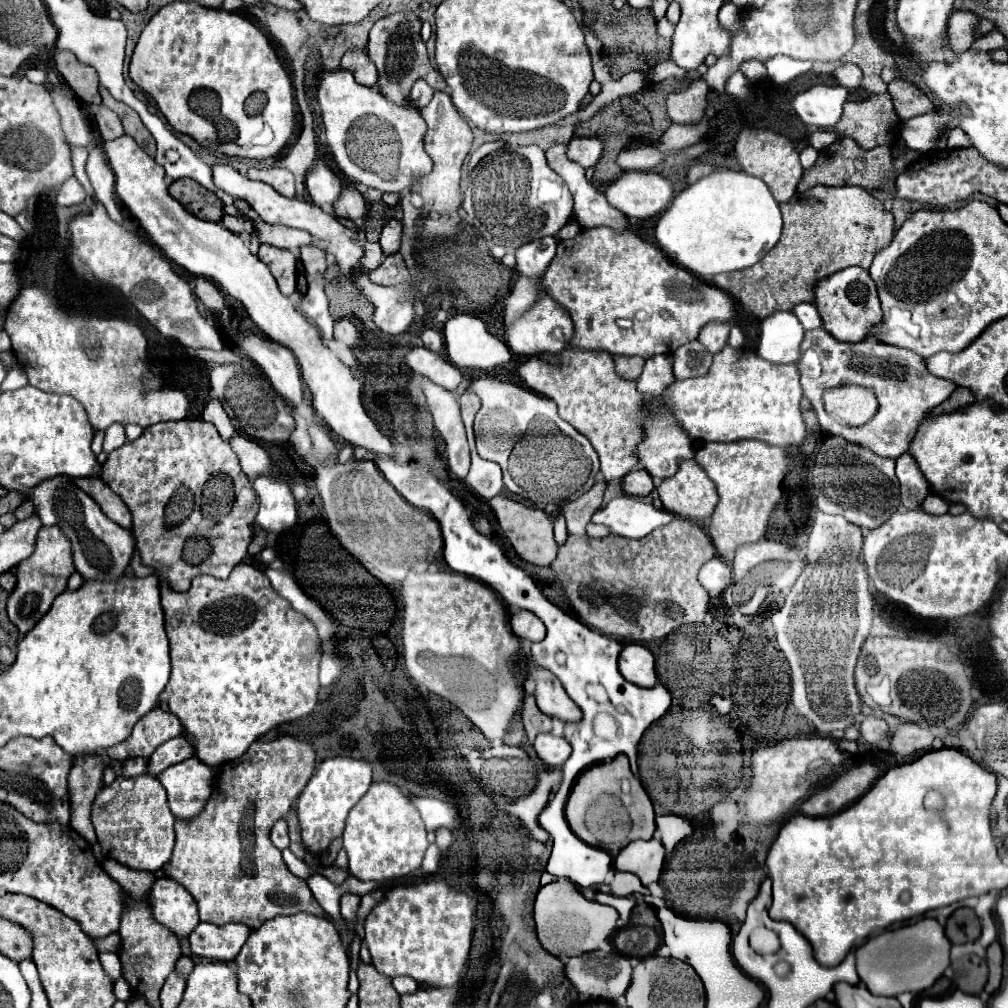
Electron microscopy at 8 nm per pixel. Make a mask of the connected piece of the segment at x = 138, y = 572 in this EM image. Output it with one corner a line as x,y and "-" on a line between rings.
138,552
134,554
134,558
132,558
130,562
130,567
134,575
137,577
145,577
154,574
154,570
152,570
152,568
140,564
140,558
138,558

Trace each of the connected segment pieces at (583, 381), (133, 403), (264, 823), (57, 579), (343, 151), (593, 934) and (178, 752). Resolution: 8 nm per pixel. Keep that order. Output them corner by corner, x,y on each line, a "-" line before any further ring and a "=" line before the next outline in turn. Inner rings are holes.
568,348
566,358
562,352
536,354
520,364
518,374
530,390
552,398
558,406
558,414
592,442
606,480
622,480
638,468
636,448
644,440
640,418
646,416
644,396
638,392
636,380
626,380
616,372
608,352
=
36,286
22,288
18,298
12,302
6,314
4,330
8,332
12,340
14,356
18,358
18,364
28,376
28,382
44,392
52,394
68,394
76,398
88,412
90,424
94,430
106,430
112,424
138,424
142,428
148,428
158,422
168,420
182,420
188,412
188,400
182,390
160,386
156,390
146,390
142,380
150,372
148,362
148,342
142,330
126,320
102,320
102,318
88,318
88,316
70,316
62,312
56,302
=
282,736
282,738
276,738
276,740
272,740
272,742
260,742
260,740
258,740
258,742
254,742
240,758
236,758
236,760
232,760
232,762
226,762
226,764
222,764
222,766
216,770
212,796
210,796
210,800
208,800
208,804
206,804
206,808
204,808
204,812
202,812
200,816
196,816
196,818
192,818
192,820
176,820
176,826
174,826
174,830
176,830
176,846
174,846
172,858
168,860
168,864
164,864
162,870
164,870
164,874
166,874
168,878
172,878
172,880
176,880
178,884
182,884
182,886
194,896
194,900
196,900
196,904
198,904
200,922
210,922
210,924
216,924
216,926
224,926
224,924
228,924
228,922
240,922
240,924
246,924
248,928
256,930
256,928
258,928
258,922
264,924
264,922
268,922
268,920
272,920
272,918
276,918
276,916
292,916
292,914
298,914
298,912
306,912
306,914
314,914
314,916
322,916
322,918
330,920
328,914
322,910
322,906
316,902
316,898
314,898
314,894
310,892
306,880
294,876
294,874
286,868
286,864
284,864
284,860
282,860
282,852
270,842
270,830
272,830
272,826
274,826
280,818
286,818
288,810
292,808
292,802
300,796
300,792
304,790
304,786
306,786
306,782
310,780
312,772
314,772
314,750
312,750
312,746
310,746
308,742
296,740
296,738
292,738
292,736
=
58,526
40,528
32,556
16,566
16,586
10,592
6,606
8,618
16,624
20,636
24,636
50,610
54,598
66,590
66,582
74,572
76,568
72,560
72,546
64,532
=
348,70
324,72
318,104
328,146
344,176
380,192
400,194
432,170
432,160
424,152
426,124
416,108
390,104
376,88
358,84
=
556,880
542,886
534,900
534,922
536,934
544,950
554,956
576,956
582,952
596,950
616,930
618,912
610,906
586,900
570,880
=
184,734
176,736
176,740
168,740
168,744
160,746
148,760
148,768
146,772
150,776
158,776
162,770
166,770
168,766
176,764
176,762
182,762
186,758
194,756
194,750
192,746
188,744
188,740
184,738

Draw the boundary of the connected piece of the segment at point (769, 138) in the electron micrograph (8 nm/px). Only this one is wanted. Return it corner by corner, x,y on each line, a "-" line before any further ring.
748,128
748,132
742,134
742,142
738,142
738,146
736,146
736,158
738,158
740,166
744,168
744,172
748,172
750,176
758,176
760,180
766,182
766,186
770,188
776,202
786,202
794,196
796,184
800,182
800,176
804,172
794,144
786,136
774,134
770,130

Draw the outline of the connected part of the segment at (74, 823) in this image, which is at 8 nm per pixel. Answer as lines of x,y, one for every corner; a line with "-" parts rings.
90,756
90,760
74,760
68,776
72,804
70,828
86,838
90,844
96,842
96,834
90,822
90,808
96,792
102,788
102,770
104,762
98,756

